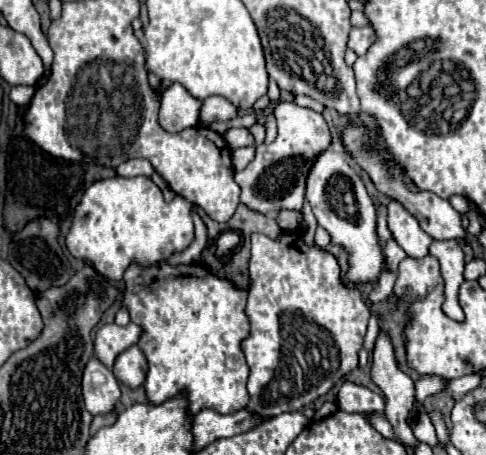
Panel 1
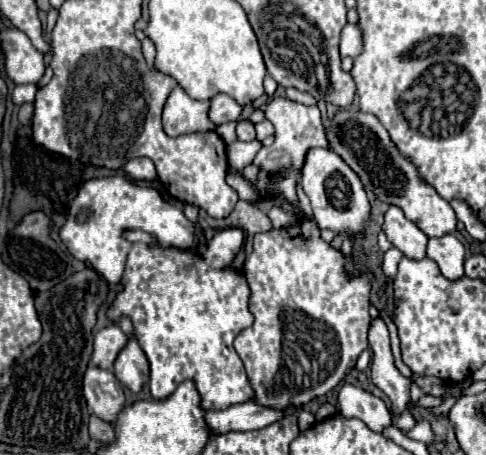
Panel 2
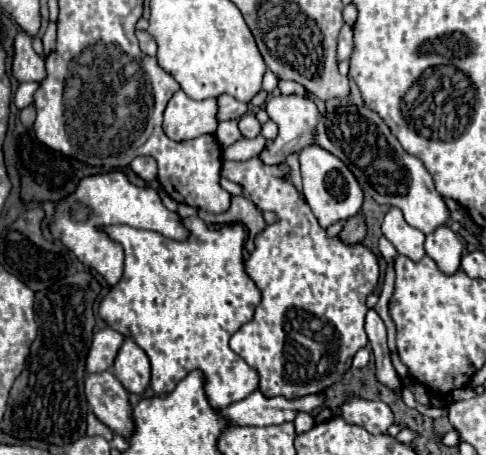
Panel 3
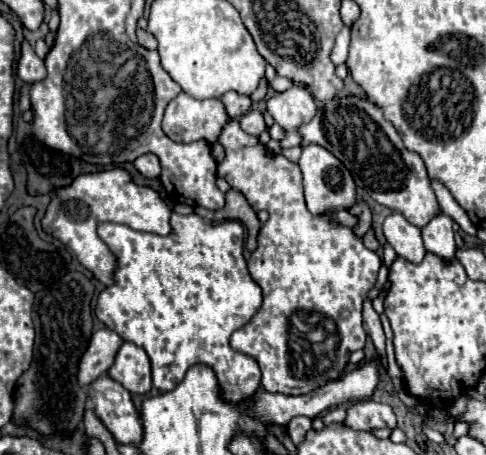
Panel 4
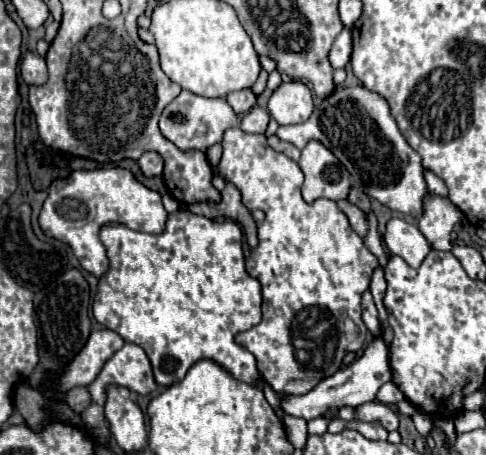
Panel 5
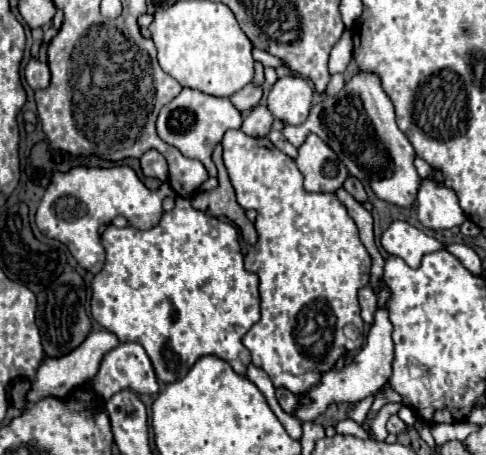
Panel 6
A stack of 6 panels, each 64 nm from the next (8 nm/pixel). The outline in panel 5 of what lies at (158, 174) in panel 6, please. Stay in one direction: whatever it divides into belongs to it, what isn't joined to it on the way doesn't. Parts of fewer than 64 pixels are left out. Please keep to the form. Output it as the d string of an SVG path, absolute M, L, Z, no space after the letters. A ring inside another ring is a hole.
M144 152L138 160L138 166L144 176L162 176L164 170L164 162L158 152Z

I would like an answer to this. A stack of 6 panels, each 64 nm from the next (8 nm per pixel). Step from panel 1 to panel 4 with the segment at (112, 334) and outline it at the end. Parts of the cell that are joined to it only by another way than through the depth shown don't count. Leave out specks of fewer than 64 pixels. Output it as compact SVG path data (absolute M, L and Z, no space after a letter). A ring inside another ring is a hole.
M102 328L102 330L94 332L94 336L90 340L90 346L80 360L78 382L82 386L86 386L92 380L96 380L98 376L102 376L114 364L114 356L120 350L122 342L124 340L108 328Z

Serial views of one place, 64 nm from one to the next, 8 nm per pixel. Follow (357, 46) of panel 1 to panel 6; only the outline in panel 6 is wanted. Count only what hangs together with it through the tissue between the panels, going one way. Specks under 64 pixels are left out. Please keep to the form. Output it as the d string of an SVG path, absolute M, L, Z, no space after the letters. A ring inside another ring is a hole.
M346 30L330 52L330 62L328 62L330 74L346 72L346 66L350 60L352 60L352 38L350 38L350 30Z

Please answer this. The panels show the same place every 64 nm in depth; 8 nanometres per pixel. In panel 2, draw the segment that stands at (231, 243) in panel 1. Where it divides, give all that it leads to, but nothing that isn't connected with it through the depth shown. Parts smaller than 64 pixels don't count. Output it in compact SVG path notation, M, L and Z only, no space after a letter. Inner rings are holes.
M226 228L214 234L210 244L206 244L204 236L200 240L198 254L188 250L162 250L152 236L144 236L142 232L126 232L126 238L132 242L128 264L122 276L124 290L116 296L114 304L108 310L108 318L114 322L120 316L128 316L136 330L136 340L144 350L150 362L150 394L154 400L168 398L180 382L192 380L200 394L200 404L204 410L224 410L234 404L248 402L252 398L252 386L248 382L244 364L234 350L234 338L248 326L252 326L252 314L248 310L250 288L246 278L236 270L230 270L226 264L242 248L242 230L240 228Z

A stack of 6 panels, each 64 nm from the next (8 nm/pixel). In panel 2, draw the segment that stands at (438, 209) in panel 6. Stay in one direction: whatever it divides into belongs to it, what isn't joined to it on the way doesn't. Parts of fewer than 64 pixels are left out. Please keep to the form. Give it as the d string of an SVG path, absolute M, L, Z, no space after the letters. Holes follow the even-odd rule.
M454 234L442 238L430 238L428 258L432 258L448 280L460 280L464 276L464 246Z

